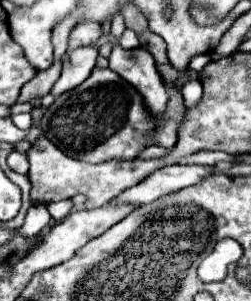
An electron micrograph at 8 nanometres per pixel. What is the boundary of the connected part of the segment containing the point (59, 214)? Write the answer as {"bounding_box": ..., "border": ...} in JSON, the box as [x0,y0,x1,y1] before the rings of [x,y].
{"bounding_box":[46,199,72,221],"border":[[[66,199],[66,201],[56,201],[56,203],[46,203],[46,207],[48,207],[48,211],[50,211],[52,219],[62,221],[68,216],[68,213],[70,213],[72,209],[72,201],[70,201],[70,199]]]}

